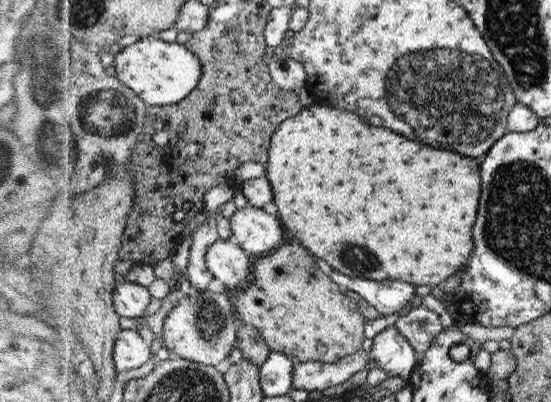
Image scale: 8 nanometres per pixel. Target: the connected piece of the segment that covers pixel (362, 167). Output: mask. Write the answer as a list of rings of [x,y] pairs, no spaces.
[[[309,105],[301,114],[288,118],[285,122],[282,122],[279,130],[273,135],[272,146],[271,160],[269,160],[269,162],[271,162],[271,166],[269,166],[269,178],[271,178],[271,182],[273,182],[273,188],[275,188],[275,202],[279,204],[281,220],[285,222],[285,228],[287,228],[286,231],[289,237],[297,237],[309,252],[316,255],[317,258],[325,260],[325,262],[327,262],[333,270],[336,270],[337,273],[341,272],[341,274],[345,274],[345,276],[342,277],[353,277],[353,274],[355,274],[357,278],[376,280],[377,282],[383,282],[389,278],[389,280],[403,280],[403,282],[409,282],[409,284],[415,287],[442,286],[443,280],[447,280],[449,276],[453,276],[453,274],[467,262],[467,258],[469,258],[469,254],[471,254],[471,250],[473,250],[473,236],[471,236],[471,230],[473,230],[473,224],[475,224],[475,220],[477,220],[477,206],[479,206],[479,192],[481,192],[481,176],[479,176],[479,162],[477,162],[477,160],[465,158],[465,156],[459,156],[459,154],[453,154],[453,152],[447,152],[447,150],[433,150],[433,148],[415,144],[415,142],[411,142],[411,140],[407,140],[407,138],[403,138],[403,136],[399,136],[399,134],[395,134],[395,132],[391,132],[391,130],[387,130],[387,128],[373,128],[373,126],[369,126],[367,122],[363,122],[363,120],[361,120],[357,114],[353,114],[353,112],[335,110],[333,107],[321,105]]]

